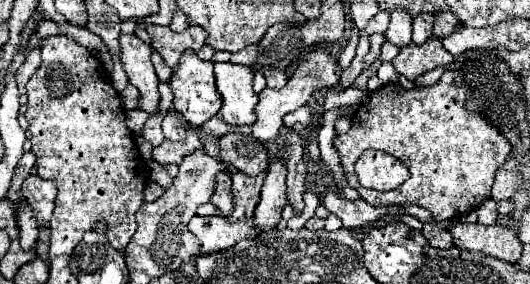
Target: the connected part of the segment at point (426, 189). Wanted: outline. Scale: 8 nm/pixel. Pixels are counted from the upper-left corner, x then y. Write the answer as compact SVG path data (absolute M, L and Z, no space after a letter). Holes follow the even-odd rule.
M445 71L431 87L407 91L401 85L383 85L373 91L353 113L357 115L355 125L347 133L337 135L333 141L341 155L347 183L373 207L415 203L429 209L437 223L479 207L485 199L489 199L495 171L507 161L511 145L493 125L479 117L479 113L469 113L465 109L465 97L467 89L463 85L463 77L455 71ZM365 149L381 149L395 155L407 165L411 179L407 179L399 189L387 193L363 191L353 165Z

